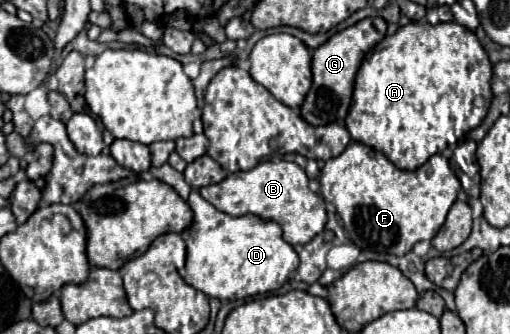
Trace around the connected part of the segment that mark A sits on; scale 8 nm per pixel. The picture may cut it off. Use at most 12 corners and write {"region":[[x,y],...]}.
{"region":[[459,23],[363,59],[345,127],[415,171],[487,115],[493,67]]}

